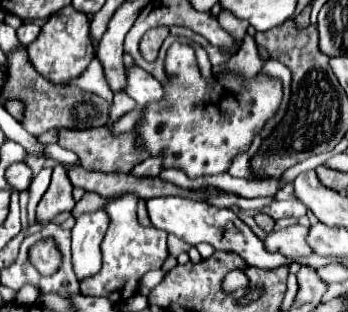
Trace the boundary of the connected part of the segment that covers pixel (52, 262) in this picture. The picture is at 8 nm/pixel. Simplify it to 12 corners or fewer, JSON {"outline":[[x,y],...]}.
{"outline":[[52,240],[36,244],[30,260],[44,276],[62,262]]}

